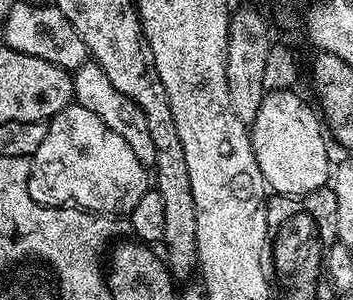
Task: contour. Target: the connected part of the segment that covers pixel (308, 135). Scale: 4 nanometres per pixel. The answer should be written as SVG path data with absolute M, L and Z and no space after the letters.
M295 89L264 92L261 107L257 107L257 115L249 123L253 155L263 176L263 184L272 194L281 197L303 197L307 193L322 189L328 184L333 173L333 164L331 165L330 159L327 158L328 138L325 136L324 122L316 106L297 94Z

